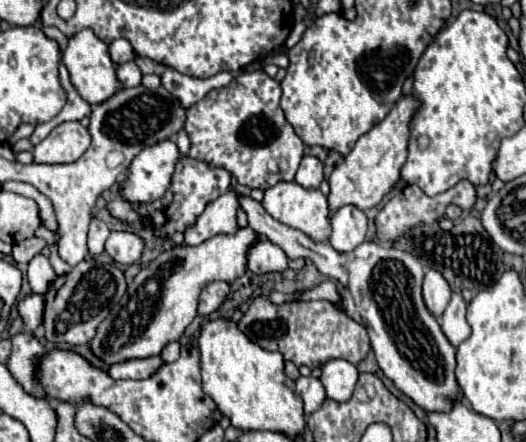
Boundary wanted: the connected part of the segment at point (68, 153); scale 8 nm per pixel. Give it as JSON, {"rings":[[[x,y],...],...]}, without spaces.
{"rings":[[[61,123],[33,149],[33,163],[75,163],[89,143],[89,131],[81,123]]]}

